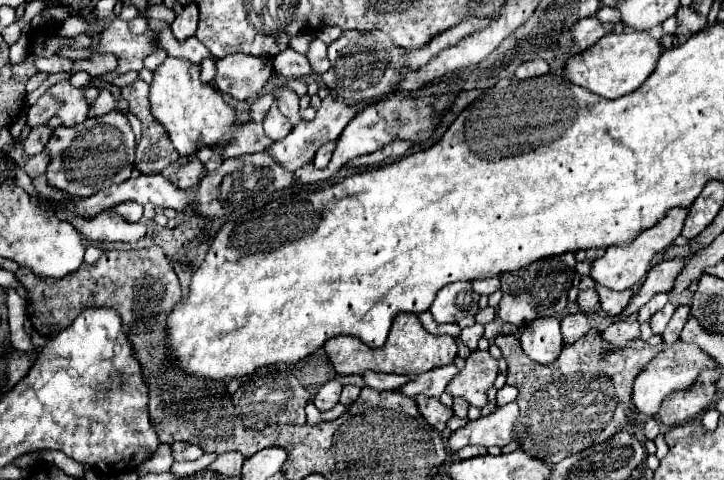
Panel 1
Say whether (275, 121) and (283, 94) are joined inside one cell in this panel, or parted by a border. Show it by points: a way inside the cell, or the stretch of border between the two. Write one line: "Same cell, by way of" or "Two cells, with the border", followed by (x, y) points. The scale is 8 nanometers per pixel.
Two cells, with the border (275, 98), (278, 100), (280, 111), (290, 120), (290, 123), (292, 123), (293, 126)

